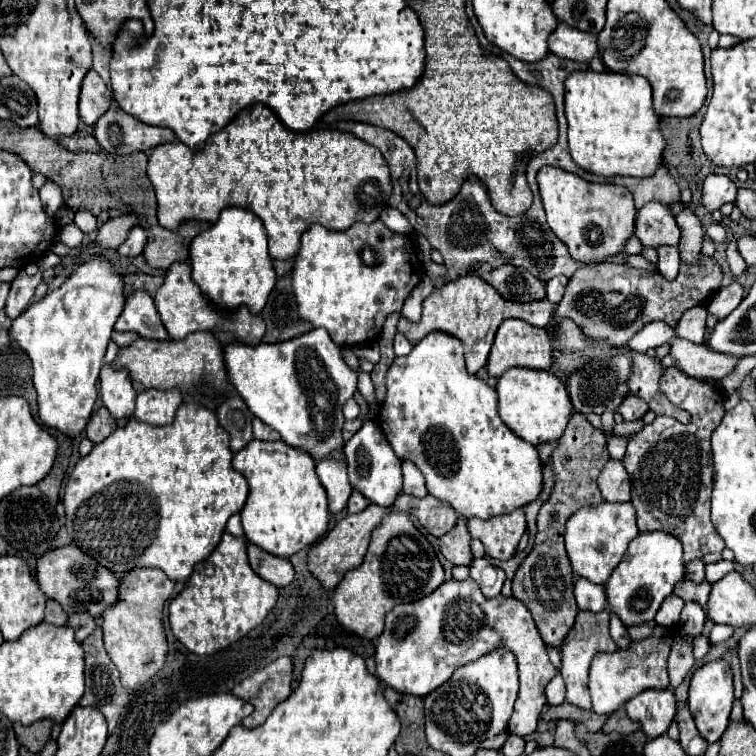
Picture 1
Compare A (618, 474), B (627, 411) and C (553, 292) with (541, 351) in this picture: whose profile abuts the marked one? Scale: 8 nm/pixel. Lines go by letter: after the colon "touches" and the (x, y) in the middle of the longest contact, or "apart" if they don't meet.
A: apart
B: apart
C: apart

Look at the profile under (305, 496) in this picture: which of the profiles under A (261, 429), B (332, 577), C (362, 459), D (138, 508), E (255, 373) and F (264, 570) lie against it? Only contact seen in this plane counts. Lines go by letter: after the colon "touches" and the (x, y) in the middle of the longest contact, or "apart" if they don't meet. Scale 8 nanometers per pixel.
A: touches (267, 440)
B: touches (321, 536)
C: apart
D: touches (243, 477)
E: touches (298, 447)
F: touches (267, 551)

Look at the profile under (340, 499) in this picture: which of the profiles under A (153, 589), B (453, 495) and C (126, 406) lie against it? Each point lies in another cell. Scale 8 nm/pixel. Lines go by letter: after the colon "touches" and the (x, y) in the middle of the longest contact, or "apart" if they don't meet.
A: apart
B: apart
C: apart

